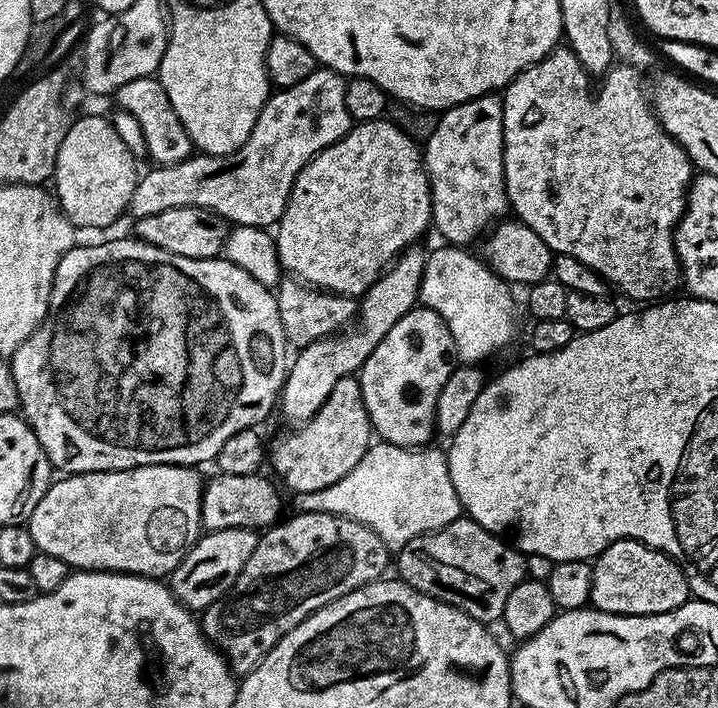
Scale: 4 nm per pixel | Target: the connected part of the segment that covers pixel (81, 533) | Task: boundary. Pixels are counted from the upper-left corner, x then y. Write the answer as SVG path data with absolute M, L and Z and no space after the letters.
M147 464L137 468L127 468L117 472L78 472L64 474L53 479L48 485L46 494L34 506L30 518L26 521L26 527L30 530L30 538L34 538L37 549L46 554L54 554L54 558L62 558L62 562L68 564L69 569L83 570L86 572L129 572L135 576L151 576L153 578L167 577L180 565L182 558L195 546L202 535L200 522L200 503L204 497L205 477L200 477L201 469L187 464Z

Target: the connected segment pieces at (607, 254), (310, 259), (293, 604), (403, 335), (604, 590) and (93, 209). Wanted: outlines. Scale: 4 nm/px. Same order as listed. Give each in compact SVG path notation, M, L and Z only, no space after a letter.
M557 46L546 58L542 58L536 64L531 64L526 71L518 74L507 88L502 92L504 105L504 185L508 191L508 203L515 219L524 224L546 246L556 254L570 254L570 258L578 258L590 270L594 270L607 282L616 288L621 288L632 300L644 300L640 302L659 302L671 297L672 292L682 284L680 263L674 246L674 234L676 223L682 218L684 206L688 194L688 185L694 179L694 165L691 158L682 150L682 146L660 125L656 113L652 111L649 97L644 97L644 88L640 85L641 73L632 67L613 66L608 69L606 75L599 81L600 89L592 92L593 81L590 73L578 62L578 58L567 46Z
M387 118L378 120L366 120L357 123L345 134L341 140L334 142L328 148L323 148L306 167L300 171L298 178L292 187L292 193L288 199L286 210L282 214L279 224L274 228L274 239L280 267L285 273L291 274L297 280L303 280L305 284L311 284L313 288L322 288L326 292L335 292L338 296L351 296L359 298L391 265L392 261L404 251L413 247L416 240L424 231L429 231L432 223L432 188L428 184L428 169L424 167L422 148L417 141L410 139L397 124L393 124Z
M296 512L290 515L292 517L281 519L272 525L257 539L254 554L250 554L250 562L246 562L246 566L242 566L242 574L238 574L238 582L234 582L234 586L230 586L230 590L222 598L215 600L209 608L203 609L202 627L208 640L215 644L220 655L228 662L229 668L237 677L243 678L248 673L253 672L260 665L260 659L290 630L294 630L294 626L298 626L306 618L310 618L310 614L314 614L318 610L322 610L322 606L326 606L330 602L334 602L338 598L342 598L346 594L350 594L354 590L358 590L362 586L366 586L370 582L381 579L385 575L384 572L390 568L390 551L383 544L382 538L368 528L362 522L352 521L348 517L331 516L329 513L304 513Z
M423 306L412 308L390 329L390 334L374 346L370 358L360 368L358 379L362 390L362 402L366 402L366 414L372 423L372 431L381 441L396 444L398 447L419 449L427 445L436 432L436 407L438 394L442 394L442 386L446 378L450 378L457 359L454 338L434 310Z
M619 540L592 564L591 607L619 616L653 616L674 610L690 598L688 580L675 560L636 540Z
M107 115L73 119L62 146L58 146L54 177L54 199L64 217L80 230L110 227L123 212L129 211L138 179L136 164L137 157L118 138L118 130L114 130Z

